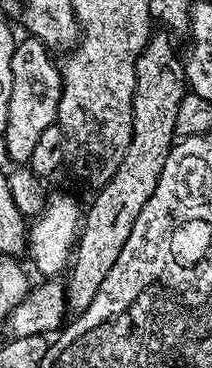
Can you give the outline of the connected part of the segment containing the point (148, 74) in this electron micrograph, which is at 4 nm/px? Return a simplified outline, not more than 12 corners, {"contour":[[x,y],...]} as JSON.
{"contour":[[169,33],[140,52],[132,140],[95,194],[66,305],[96,300],[176,141],[186,68]]}

